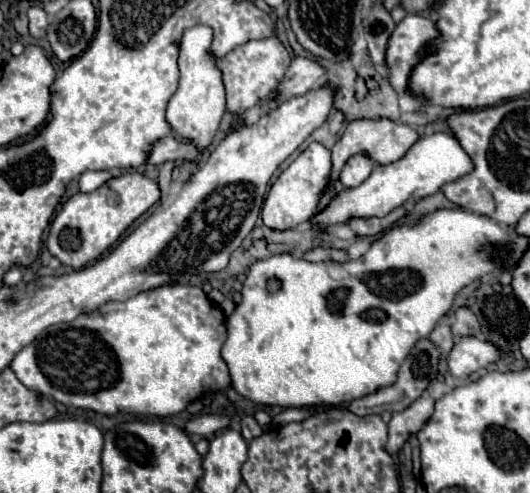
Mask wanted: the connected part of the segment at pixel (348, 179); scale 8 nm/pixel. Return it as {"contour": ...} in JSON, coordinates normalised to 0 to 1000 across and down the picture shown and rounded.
{"contour":[[[668,314],[657,323],[642,351],[642,367],[649,379],[675,379],[706,343],[706,331],[691,314]]]}

